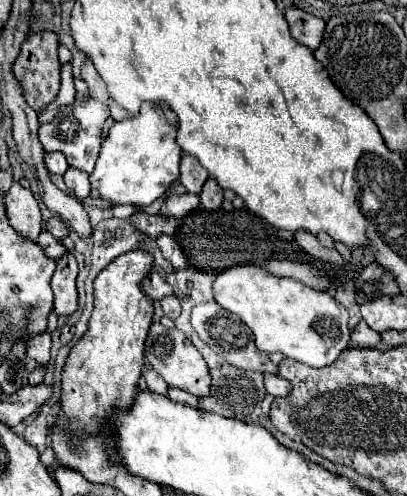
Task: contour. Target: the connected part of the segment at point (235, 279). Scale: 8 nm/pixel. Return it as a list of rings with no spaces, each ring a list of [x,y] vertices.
[[[240,264],[218,274],[214,280],[214,298],[222,308],[238,314],[248,324],[262,352],[282,352],[286,358],[322,368],[348,348],[348,310],[332,294],[316,292],[294,278],[274,276],[254,264]]]

